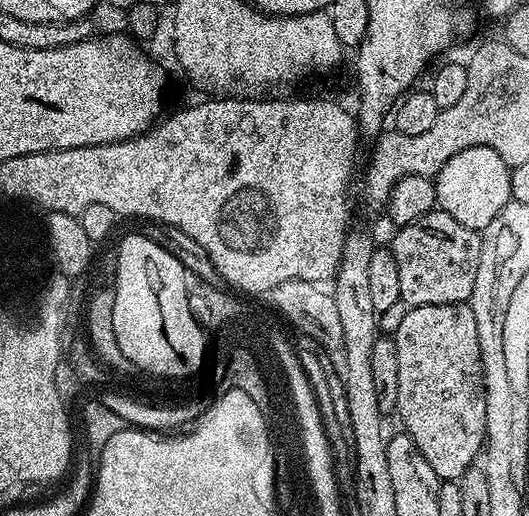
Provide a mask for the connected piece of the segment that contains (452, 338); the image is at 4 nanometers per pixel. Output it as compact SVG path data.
M443 303L442 305L422 305L411 308L402 320L394 334L396 341L396 356L398 357L398 401L396 411L404 422L403 430L418 445L418 453L426 457L430 469L438 473L442 481L459 481L462 473L470 469L479 459L480 447L486 443L486 389L484 388L484 374L482 373L482 353L478 349L478 325L474 322L474 309L468 303Z

